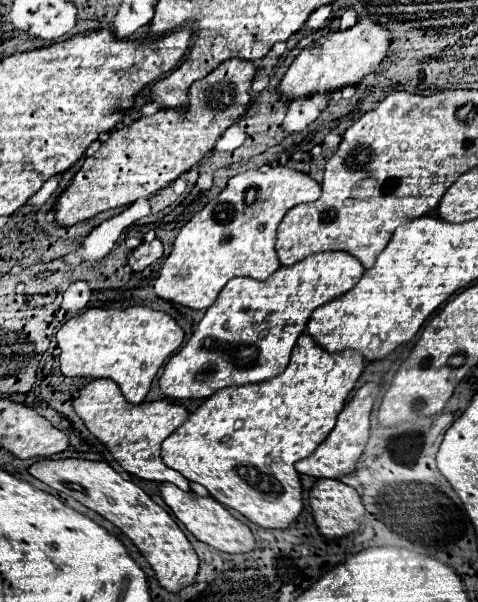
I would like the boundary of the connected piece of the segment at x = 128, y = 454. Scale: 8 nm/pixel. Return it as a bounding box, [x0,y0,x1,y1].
[74,379,188,491]

